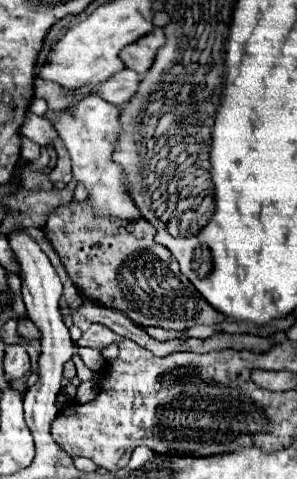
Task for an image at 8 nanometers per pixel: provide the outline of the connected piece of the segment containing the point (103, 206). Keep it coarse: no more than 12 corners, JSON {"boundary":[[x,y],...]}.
{"boundary":[[91,93],[47,111],[97,217],[143,217],[111,159],[121,107]]}

